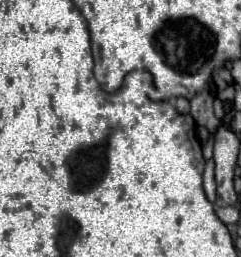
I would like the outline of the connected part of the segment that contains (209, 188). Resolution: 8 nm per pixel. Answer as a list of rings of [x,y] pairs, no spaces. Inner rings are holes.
[[[209,159],[205,164],[203,172],[203,188],[208,200],[212,203],[215,202],[217,198],[217,185],[214,178],[214,167],[213,159]]]

